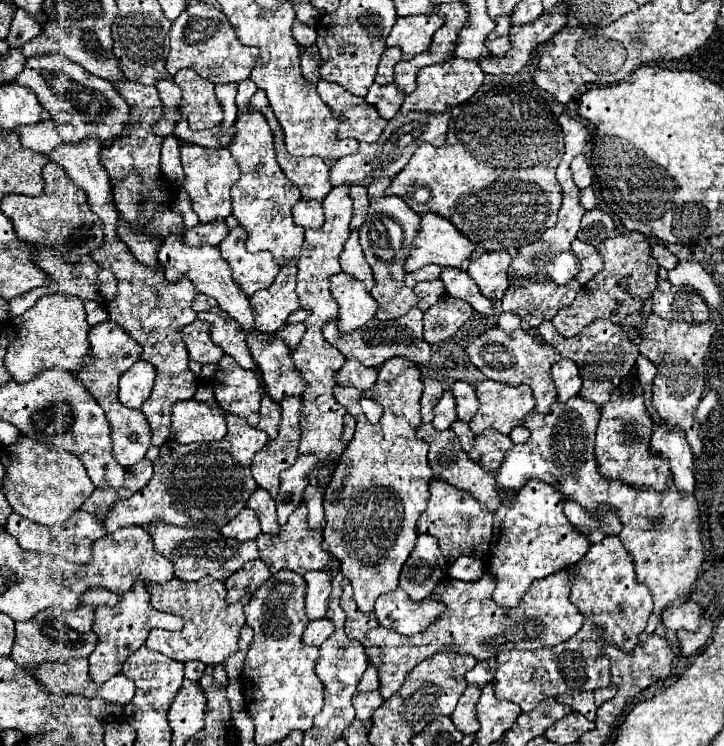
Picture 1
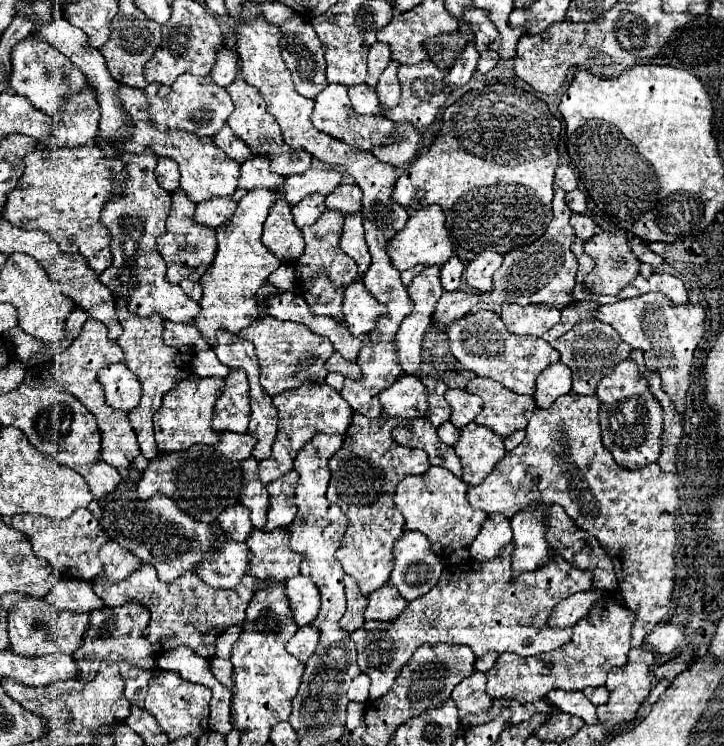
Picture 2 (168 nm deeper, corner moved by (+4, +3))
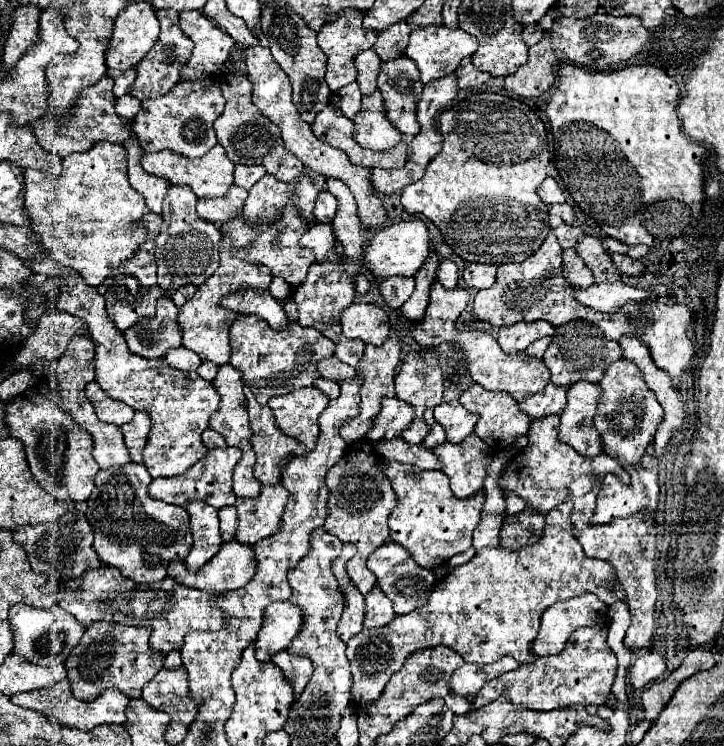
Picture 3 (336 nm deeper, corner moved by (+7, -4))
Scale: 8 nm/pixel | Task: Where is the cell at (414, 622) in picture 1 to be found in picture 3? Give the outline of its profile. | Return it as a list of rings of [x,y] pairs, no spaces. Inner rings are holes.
[[[375,587],[365,597],[363,627],[383,627],[383,625],[389,625],[389,621],[393,621],[393,617],[395,617],[393,601],[379,587]]]

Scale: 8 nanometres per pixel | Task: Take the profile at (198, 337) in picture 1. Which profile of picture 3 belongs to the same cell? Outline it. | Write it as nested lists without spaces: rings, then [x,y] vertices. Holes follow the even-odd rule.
[[[159,299],[153,319],[141,319],[123,333],[129,349],[147,359],[161,359],[169,349],[181,347],[178,313],[179,307],[172,299]]]

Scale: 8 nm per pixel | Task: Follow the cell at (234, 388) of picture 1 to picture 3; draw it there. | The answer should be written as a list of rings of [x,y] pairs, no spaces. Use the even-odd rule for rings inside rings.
[[[205,429],[203,431],[203,445],[207,447],[207,449],[215,449],[215,447],[227,447],[227,441],[225,441],[225,437],[221,437],[215,429]]]

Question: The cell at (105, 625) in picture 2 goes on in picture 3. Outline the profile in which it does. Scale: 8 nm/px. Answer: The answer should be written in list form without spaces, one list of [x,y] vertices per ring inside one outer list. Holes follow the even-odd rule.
[[[95,621],[93,625],[89,625],[79,645],[65,661],[71,689],[73,689],[73,661],[75,661],[81,681],[89,683],[87,697],[83,699],[91,701],[93,697],[97,697],[101,691],[109,687],[117,687],[127,697],[137,699],[141,695],[143,685],[149,683],[163,669],[161,655],[149,647],[149,635],[151,635],[151,629],[129,627],[129,625],[111,623],[111,621]]]

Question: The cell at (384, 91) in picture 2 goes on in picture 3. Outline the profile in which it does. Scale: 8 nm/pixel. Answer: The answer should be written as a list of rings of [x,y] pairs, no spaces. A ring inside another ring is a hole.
[[[379,89],[373,95],[363,97],[361,113],[355,117],[355,139],[365,149],[373,151],[391,149],[401,139],[401,133],[393,129],[393,125],[387,119],[385,103]]]

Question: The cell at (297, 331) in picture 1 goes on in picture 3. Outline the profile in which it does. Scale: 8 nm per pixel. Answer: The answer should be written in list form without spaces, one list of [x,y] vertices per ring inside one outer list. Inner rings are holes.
[[[241,315],[231,329],[231,359],[229,363],[241,371],[243,381],[253,383],[251,389],[255,393],[255,399],[261,405],[267,405],[267,401],[275,395],[287,395],[301,387],[311,387],[315,379],[319,379],[317,363],[321,359],[333,357],[335,345],[329,337],[321,335],[315,329],[303,329],[293,319],[291,325],[283,331],[273,331],[265,321],[259,317]]]

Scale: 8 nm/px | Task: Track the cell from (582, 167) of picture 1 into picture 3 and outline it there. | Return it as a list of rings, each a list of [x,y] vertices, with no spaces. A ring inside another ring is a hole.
[[[547,177],[539,189],[537,189],[539,197],[545,201],[545,203],[565,203],[567,197],[565,197],[565,191],[559,187],[559,183],[553,179],[553,177]]]

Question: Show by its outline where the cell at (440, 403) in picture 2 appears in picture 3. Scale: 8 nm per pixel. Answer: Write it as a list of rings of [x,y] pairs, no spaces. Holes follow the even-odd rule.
[[[425,353],[425,355],[407,355],[403,359],[403,365],[399,367],[397,373],[397,381],[395,381],[395,395],[403,401],[409,401],[415,407],[415,419],[411,423],[409,429],[405,429],[405,441],[411,443],[423,443],[423,439],[429,435],[429,425],[423,419],[423,411],[437,407],[441,403],[441,395],[443,395],[443,375],[439,369],[439,361],[435,357],[435,353]]]

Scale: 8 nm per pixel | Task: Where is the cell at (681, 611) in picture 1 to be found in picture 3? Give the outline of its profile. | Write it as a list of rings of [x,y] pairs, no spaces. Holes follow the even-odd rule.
[[[647,651],[635,659],[635,663],[629,671],[629,681],[631,681],[633,689],[643,689],[651,681],[663,677],[665,671],[667,671],[665,655],[659,651]]]

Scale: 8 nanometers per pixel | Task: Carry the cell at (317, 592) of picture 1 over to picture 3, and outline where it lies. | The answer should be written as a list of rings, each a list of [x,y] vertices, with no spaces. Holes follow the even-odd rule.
[[[289,599],[269,605],[269,609],[265,609],[263,625],[255,643],[257,659],[269,661],[277,651],[285,649],[301,631],[301,625],[303,625],[303,611]]]

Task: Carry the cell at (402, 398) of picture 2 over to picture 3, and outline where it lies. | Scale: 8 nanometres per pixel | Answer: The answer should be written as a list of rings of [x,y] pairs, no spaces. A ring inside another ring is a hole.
[[[383,397],[381,411],[375,417],[371,429],[367,431],[367,439],[379,441],[379,439],[391,439],[401,435],[415,417],[415,409],[397,397]]]

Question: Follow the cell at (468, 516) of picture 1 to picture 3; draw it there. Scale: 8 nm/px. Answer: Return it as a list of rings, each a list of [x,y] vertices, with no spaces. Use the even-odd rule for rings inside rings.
[[[383,461],[385,475],[389,475],[393,491],[397,493],[397,507],[389,515],[391,541],[407,547],[421,567],[437,569],[445,565],[453,555],[471,547],[473,529],[481,521],[481,509],[485,493],[477,493],[467,499],[457,499],[449,487],[449,477],[443,471],[421,471],[413,475],[413,467]]]

